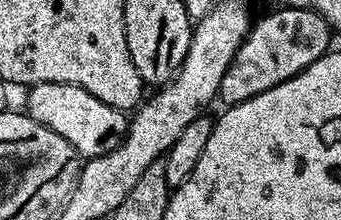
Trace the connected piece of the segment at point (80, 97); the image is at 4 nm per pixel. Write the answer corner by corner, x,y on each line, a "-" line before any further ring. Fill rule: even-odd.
61,82
30,85
25,92
25,111
41,122
41,126
49,126
53,134
61,134
61,138
65,138
65,142
69,142
83,158
109,154
127,137
128,113
101,102
101,98
93,98
93,94
81,86

